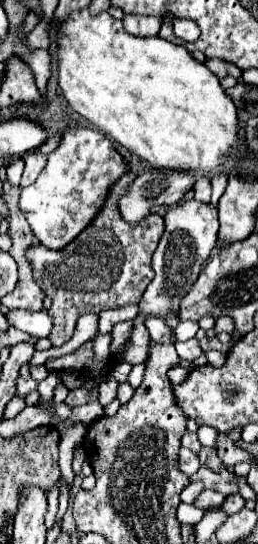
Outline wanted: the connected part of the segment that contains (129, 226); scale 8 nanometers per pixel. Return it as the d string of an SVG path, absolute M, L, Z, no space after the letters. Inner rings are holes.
M112 187L104 203L104 209L72 243L58 251L36 243L26 251L26 259L32 267L36 285L52 299L48 315L54 321L50 341L54 347L64 345L76 329L76 321L84 313L100 313L106 309L116 309L128 303L138 303L150 277L152 253L160 241L164 221L154 213L146 215L140 223L128 223L122 219L118 209L118 199L122 197L120 187ZM102 213L112 213L112 219L104 221Z

